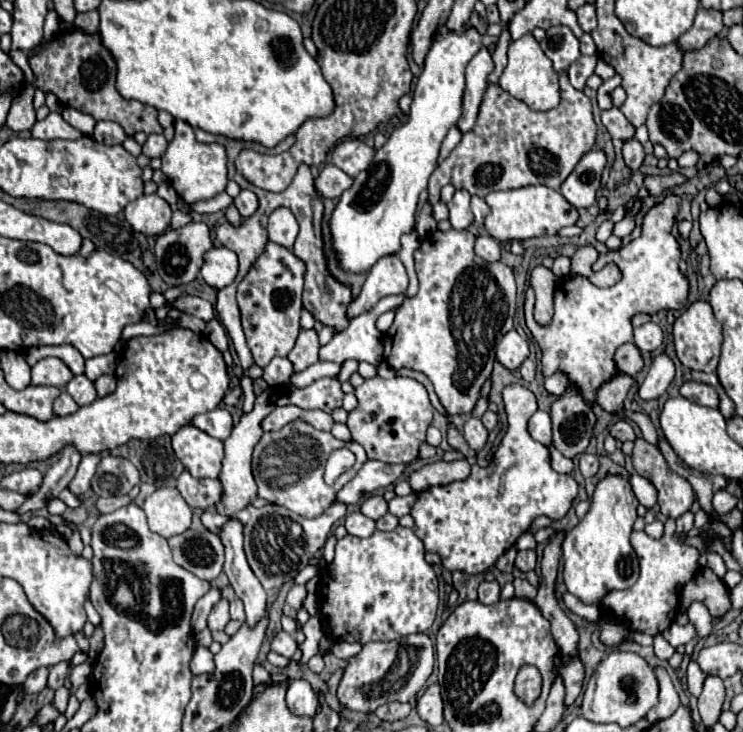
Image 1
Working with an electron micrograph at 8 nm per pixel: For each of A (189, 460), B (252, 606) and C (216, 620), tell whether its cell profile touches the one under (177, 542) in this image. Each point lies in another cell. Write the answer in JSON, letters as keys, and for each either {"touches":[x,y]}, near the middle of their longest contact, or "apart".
{"A":"apart","B":{"touches":[224,550]},"C":"apart"}

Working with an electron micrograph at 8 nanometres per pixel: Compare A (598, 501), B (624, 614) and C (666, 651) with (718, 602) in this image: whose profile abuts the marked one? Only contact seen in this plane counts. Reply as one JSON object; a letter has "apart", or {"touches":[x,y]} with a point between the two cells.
{"A":"apart","B":{"touches":[684,585]},"C":"apart"}

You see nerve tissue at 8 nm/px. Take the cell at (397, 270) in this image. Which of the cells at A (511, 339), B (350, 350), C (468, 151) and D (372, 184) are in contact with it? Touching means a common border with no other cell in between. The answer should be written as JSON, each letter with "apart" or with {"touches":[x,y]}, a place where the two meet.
{"A":"apart","B":{"touches":[376,304]},"C":"apart","D":{"touches":[380,259]}}

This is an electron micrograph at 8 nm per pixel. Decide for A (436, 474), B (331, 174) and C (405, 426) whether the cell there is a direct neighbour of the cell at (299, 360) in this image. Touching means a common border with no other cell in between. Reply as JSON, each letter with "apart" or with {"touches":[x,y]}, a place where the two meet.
{"A":"apart","B":"apart","C":"apart"}

